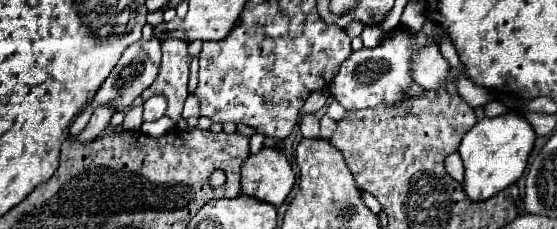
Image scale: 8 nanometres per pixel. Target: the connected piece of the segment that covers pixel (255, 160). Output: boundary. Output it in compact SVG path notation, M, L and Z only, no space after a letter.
M261 148L257 154L251 154L241 170L241 192L245 196L271 202L273 206L281 206L283 200L289 196L291 188L295 184L295 174L291 170L291 164L287 162L285 154L273 148Z

